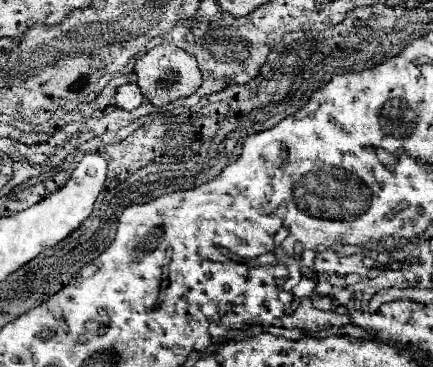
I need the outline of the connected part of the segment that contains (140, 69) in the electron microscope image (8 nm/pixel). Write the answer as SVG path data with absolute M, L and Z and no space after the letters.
M160 44L154 46L150 52L140 56L136 60L134 72L138 76L138 86L148 102L154 106L166 106L168 102L174 102L178 98L186 98L194 94L202 84L202 74L198 70L198 64L194 64L194 56L188 56L188 52L182 52L180 48L172 44Z

